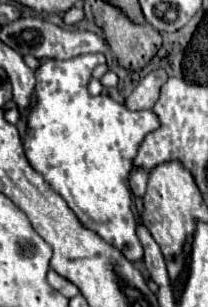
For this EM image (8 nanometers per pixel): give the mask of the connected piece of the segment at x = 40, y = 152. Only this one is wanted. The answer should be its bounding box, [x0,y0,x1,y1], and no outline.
[24,53,156,261]

